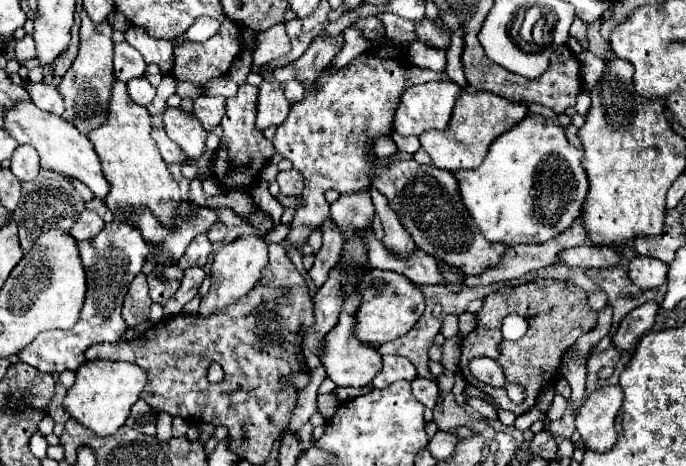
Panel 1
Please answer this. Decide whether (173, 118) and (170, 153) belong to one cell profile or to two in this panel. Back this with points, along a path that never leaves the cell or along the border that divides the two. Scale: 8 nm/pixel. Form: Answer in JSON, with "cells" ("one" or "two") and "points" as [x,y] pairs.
{"cells":"two","points":[[163,128],[166,130],[168,137],[170,137],[172,141],[175,141],[177,143],[177,146],[179,146],[181,152],[185,154],[187,159]]}

